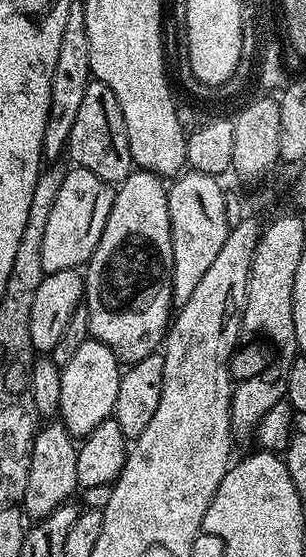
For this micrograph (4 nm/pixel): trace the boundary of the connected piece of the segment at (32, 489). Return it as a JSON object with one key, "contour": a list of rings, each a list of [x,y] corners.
{"contour":[[[49,421],[38,430],[33,439],[33,450],[29,452],[29,472],[27,473],[27,489],[23,500],[23,511],[30,520],[46,519],[53,511],[68,504],[73,499],[73,490],[79,484],[75,473],[78,444],[68,429],[60,421]]]}

